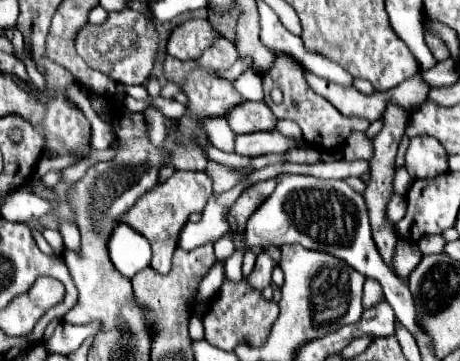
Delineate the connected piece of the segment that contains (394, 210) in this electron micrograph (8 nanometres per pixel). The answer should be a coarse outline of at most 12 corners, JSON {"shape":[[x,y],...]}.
{"shape":[[403,195],[389,203],[387,219],[397,223],[407,211]]}

